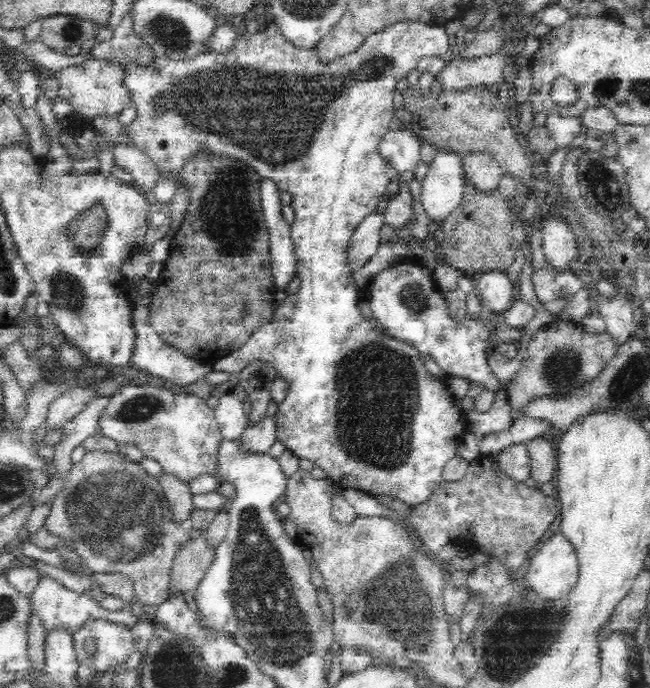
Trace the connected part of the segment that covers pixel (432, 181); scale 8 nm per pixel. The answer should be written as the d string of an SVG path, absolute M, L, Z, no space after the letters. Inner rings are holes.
M438 148L438 154L430 162L428 174L422 182L422 204L432 222L442 224L464 198L466 172L462 168L462 156L450 150Z

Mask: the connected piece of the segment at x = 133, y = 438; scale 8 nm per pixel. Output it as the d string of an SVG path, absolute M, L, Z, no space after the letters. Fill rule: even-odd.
M126 386L122 388L118 394L110 396L108 406L104 408L104 412L100 414L100 422L98 422L98 436L104 436L104 440L114 440L118 446L134 446L136 450L140 450L142 458L150 458L156 460L164 474L178 478L180 482L192 484L196 478L204 476L204 474L212 474L214 478L218 478L216 474L216 466L218 466L218 446L222 442L222 436L218 432L216 426L216 414L212 408L208 408L206 400L192 396L192 394L176 394L176 392L168 392L164 388L156 388L156 386Z

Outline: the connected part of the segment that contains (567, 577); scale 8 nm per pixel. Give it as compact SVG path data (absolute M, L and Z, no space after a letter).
M556 532L548 542L544 542L536 554L530 556L530 570L526 572L526 586L538 594L538 600L562 600L572 592L572 588L578 582L580 566L578 566L578 554L572 542L560 532Z

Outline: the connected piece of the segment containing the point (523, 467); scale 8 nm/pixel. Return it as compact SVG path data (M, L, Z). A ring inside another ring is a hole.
M518 444L498 452L498 468L516 482L526 482L532 478L532 462L528 456L528 444Z

